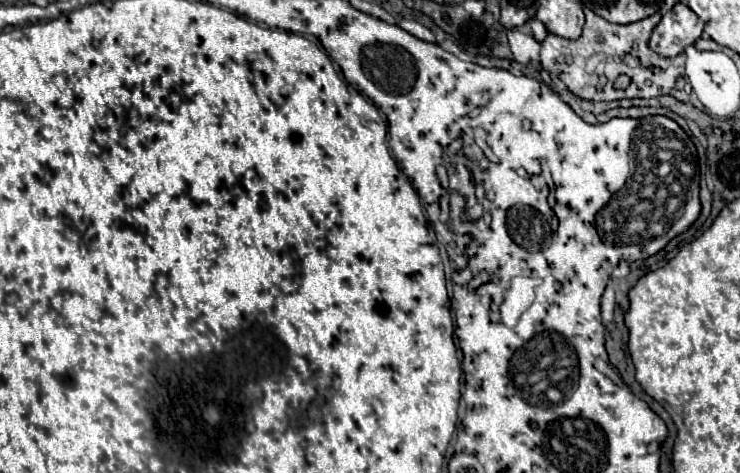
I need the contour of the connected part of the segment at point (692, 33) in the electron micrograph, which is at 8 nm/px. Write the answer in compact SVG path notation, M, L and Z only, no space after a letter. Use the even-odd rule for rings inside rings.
M683 3L667 11L655 31L651 33L649 47L659 57L677 57L685 47L693 45L703 33L703 21Z

